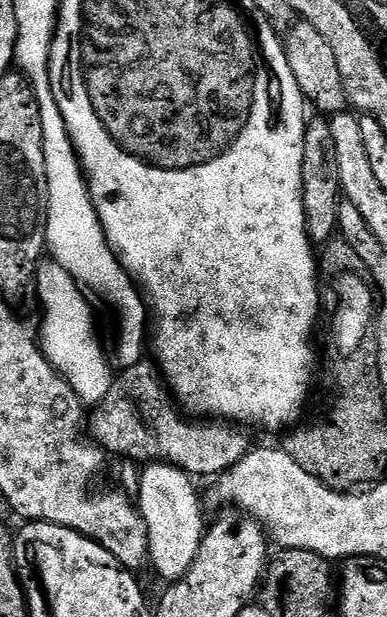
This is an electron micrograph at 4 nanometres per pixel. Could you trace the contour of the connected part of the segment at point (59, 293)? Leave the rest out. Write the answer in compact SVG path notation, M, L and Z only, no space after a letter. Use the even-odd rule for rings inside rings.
M45 260L37 267L35 298L36 294L41 301L39 341L45 359L69 381L83 404L101 402L103 396L107 396L115 374L109 371L110 359L106 347L104 350L97 339L97 330L93 327L93 310L89 307L90 299L86 291L77 285L77 281L58 262Z

